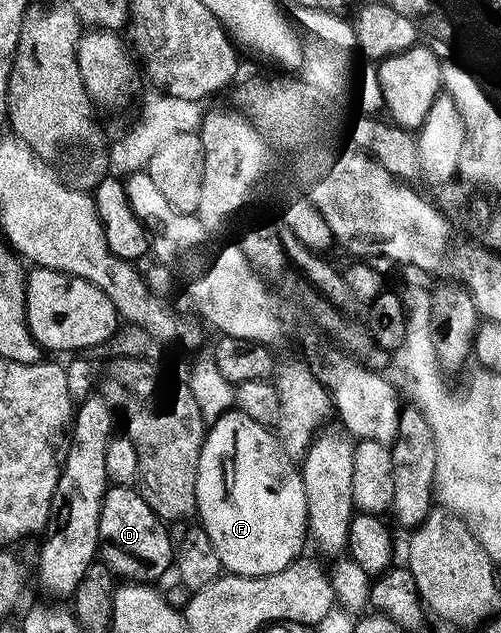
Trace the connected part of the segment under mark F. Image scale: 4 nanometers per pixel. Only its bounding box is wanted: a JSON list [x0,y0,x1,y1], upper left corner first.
[195,407,309,577]

